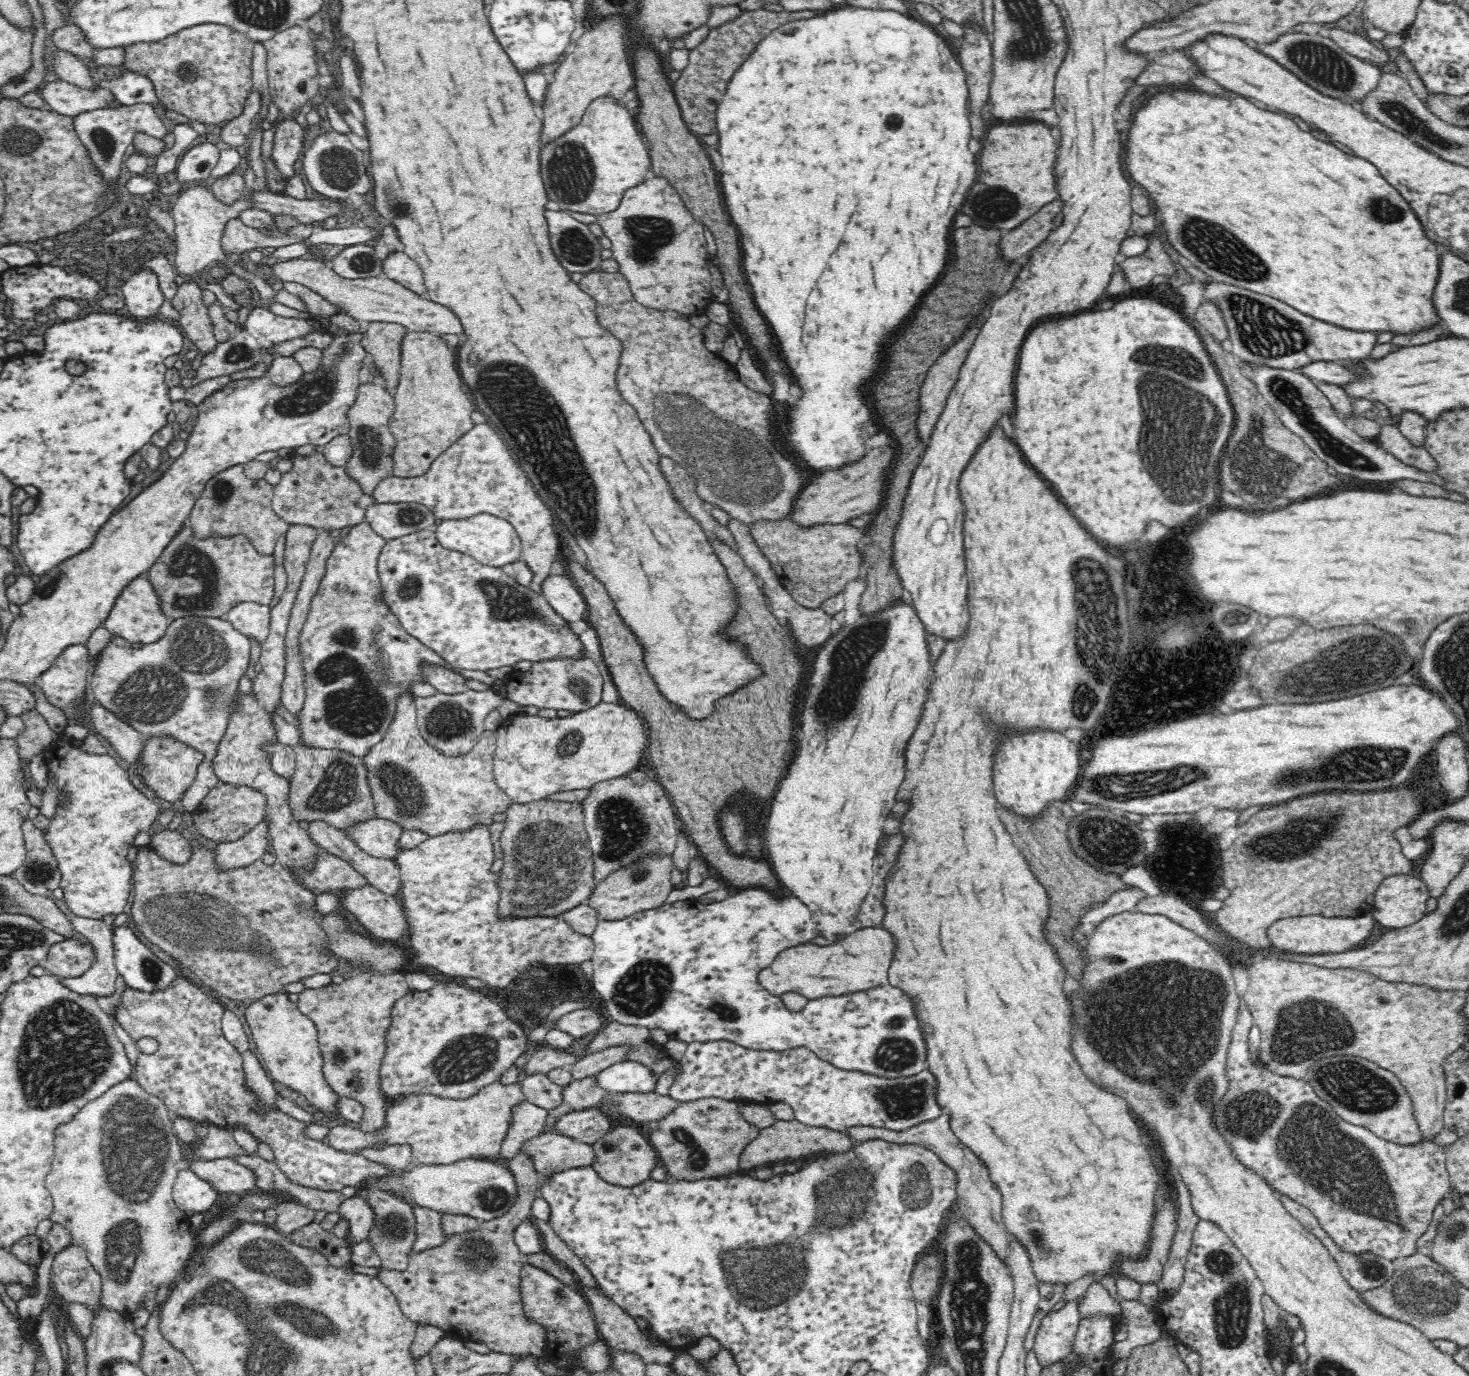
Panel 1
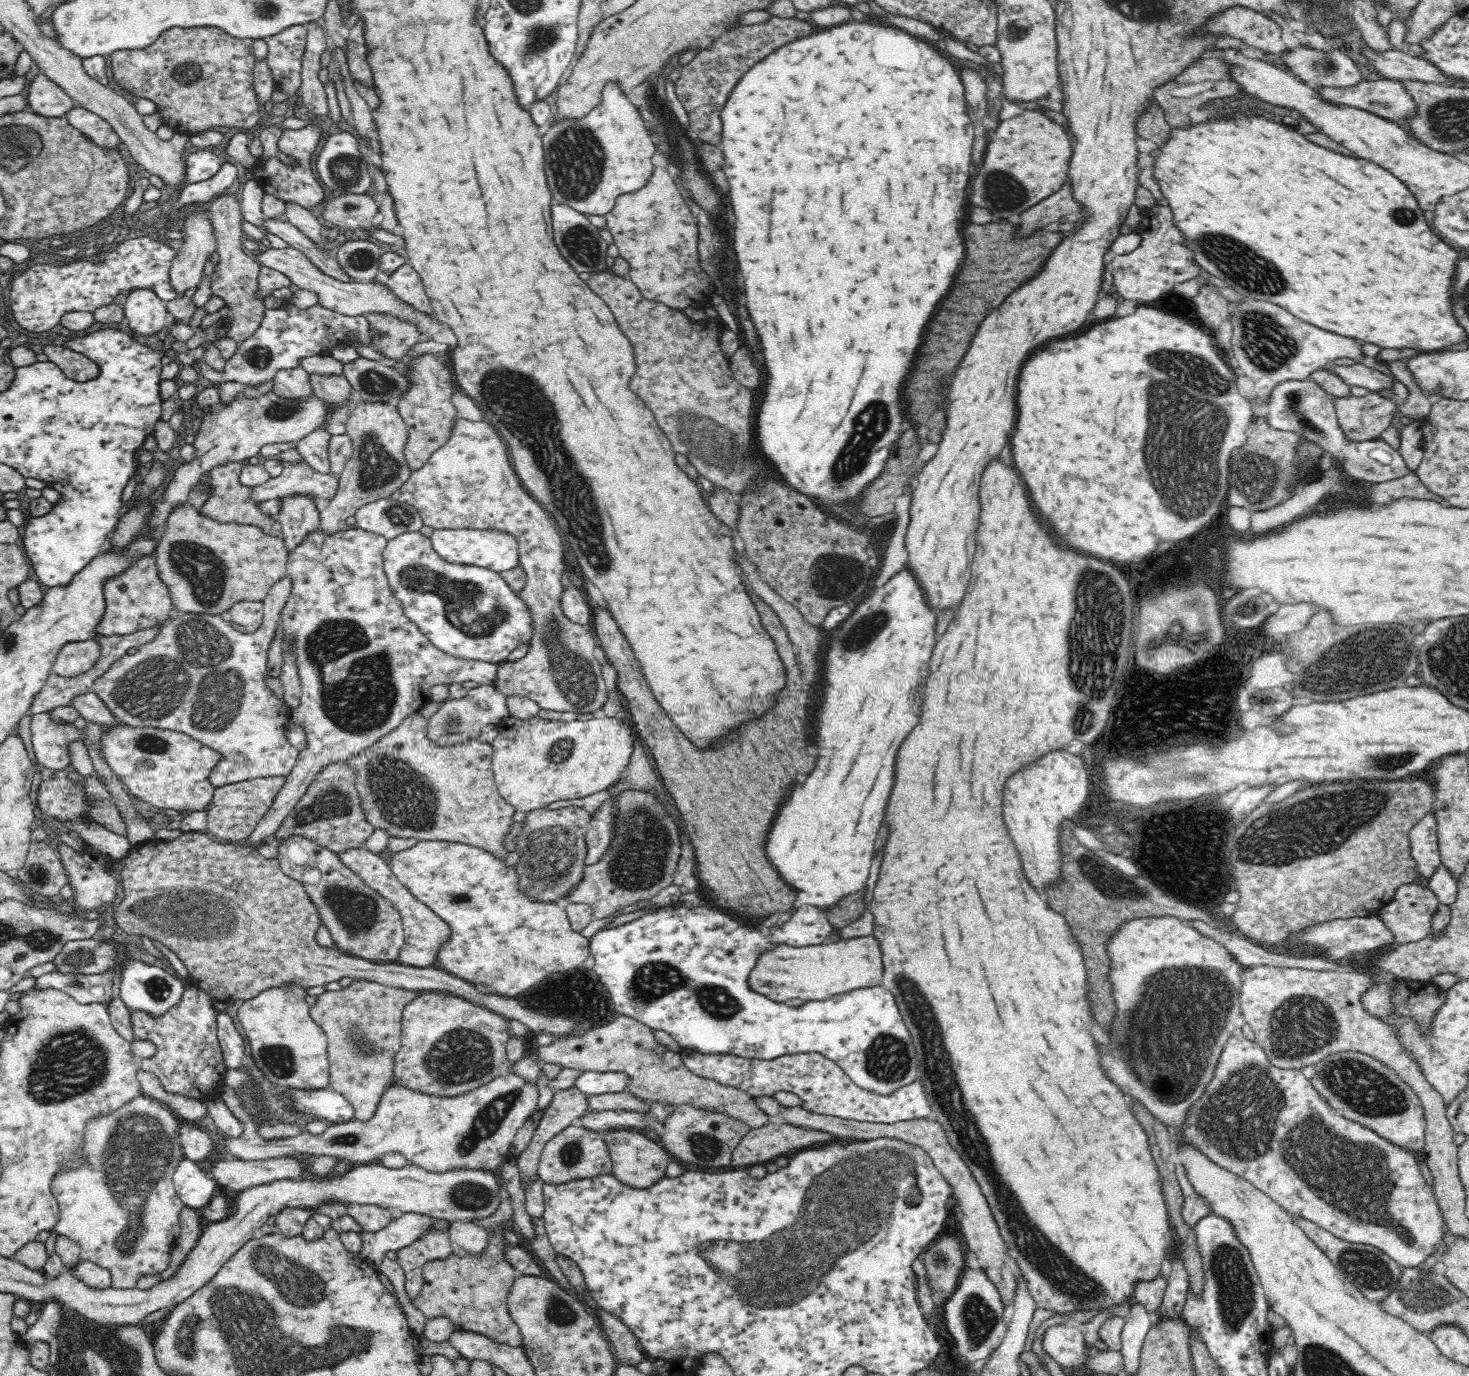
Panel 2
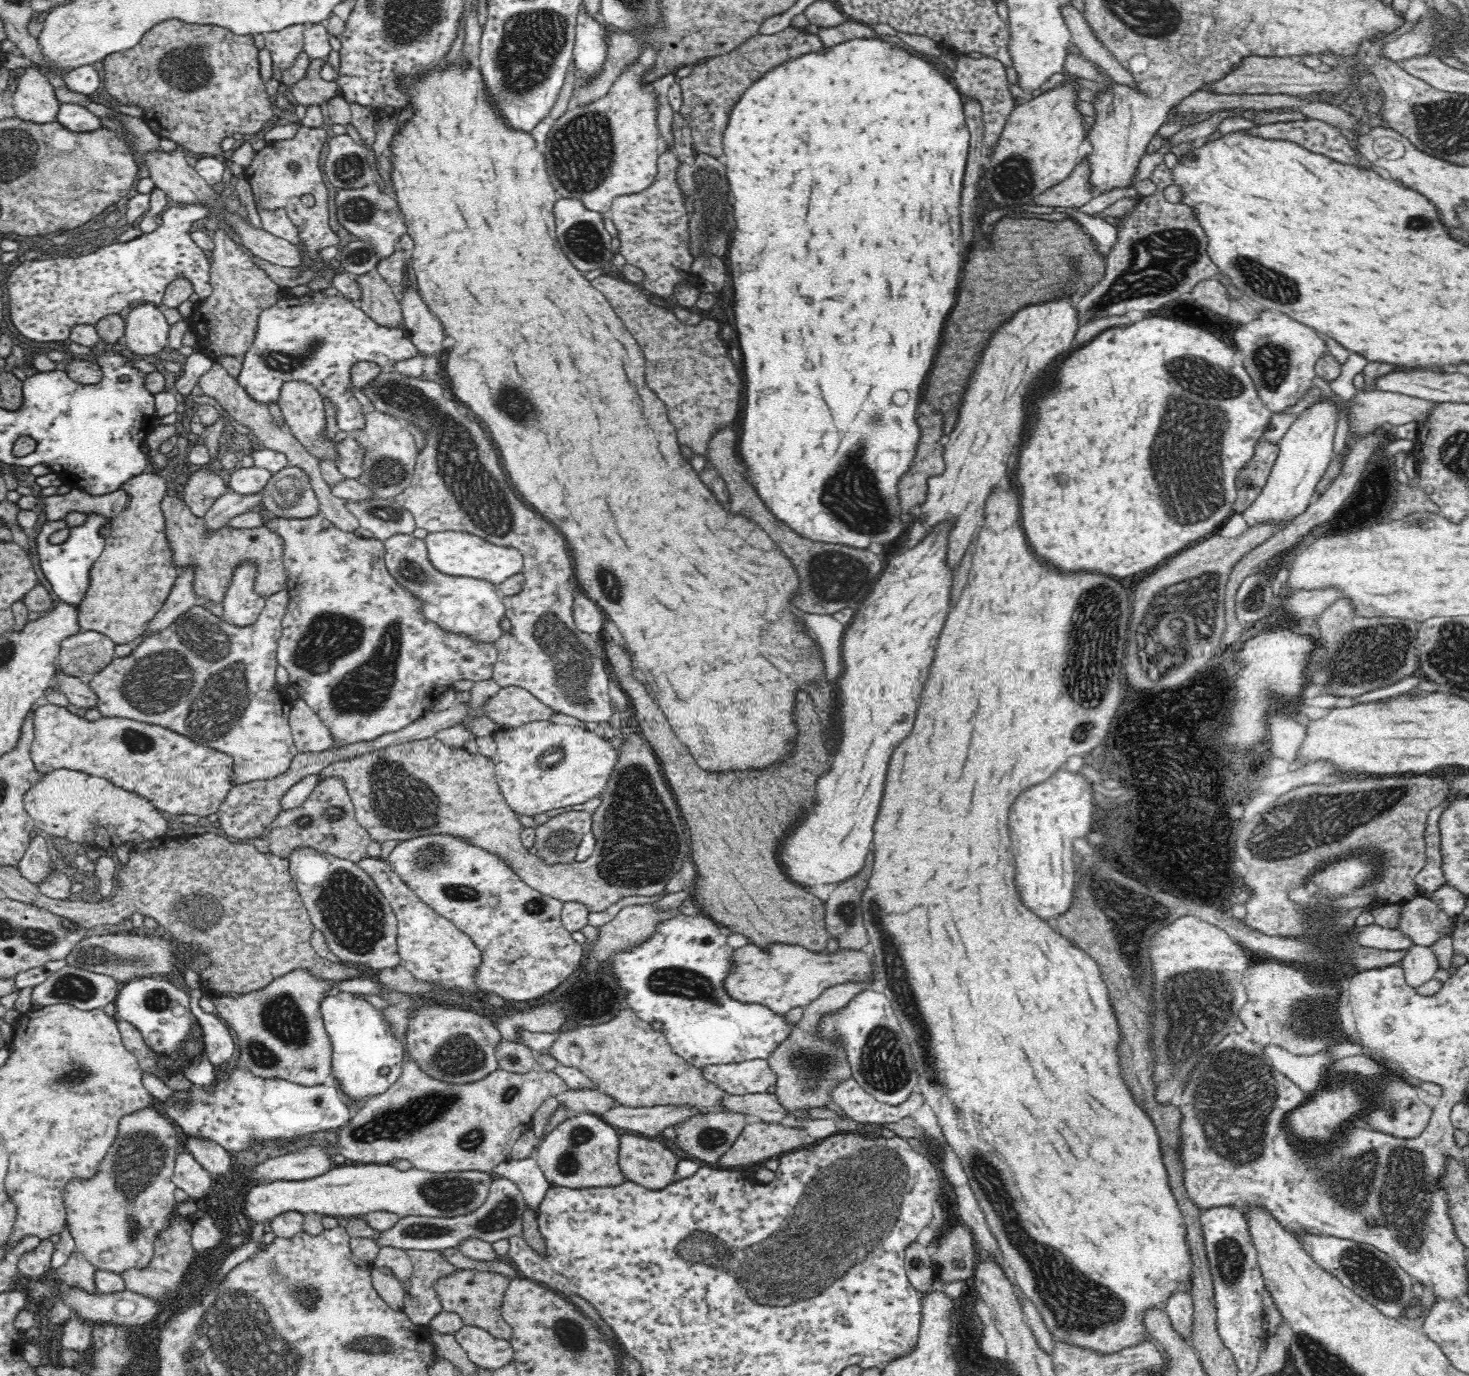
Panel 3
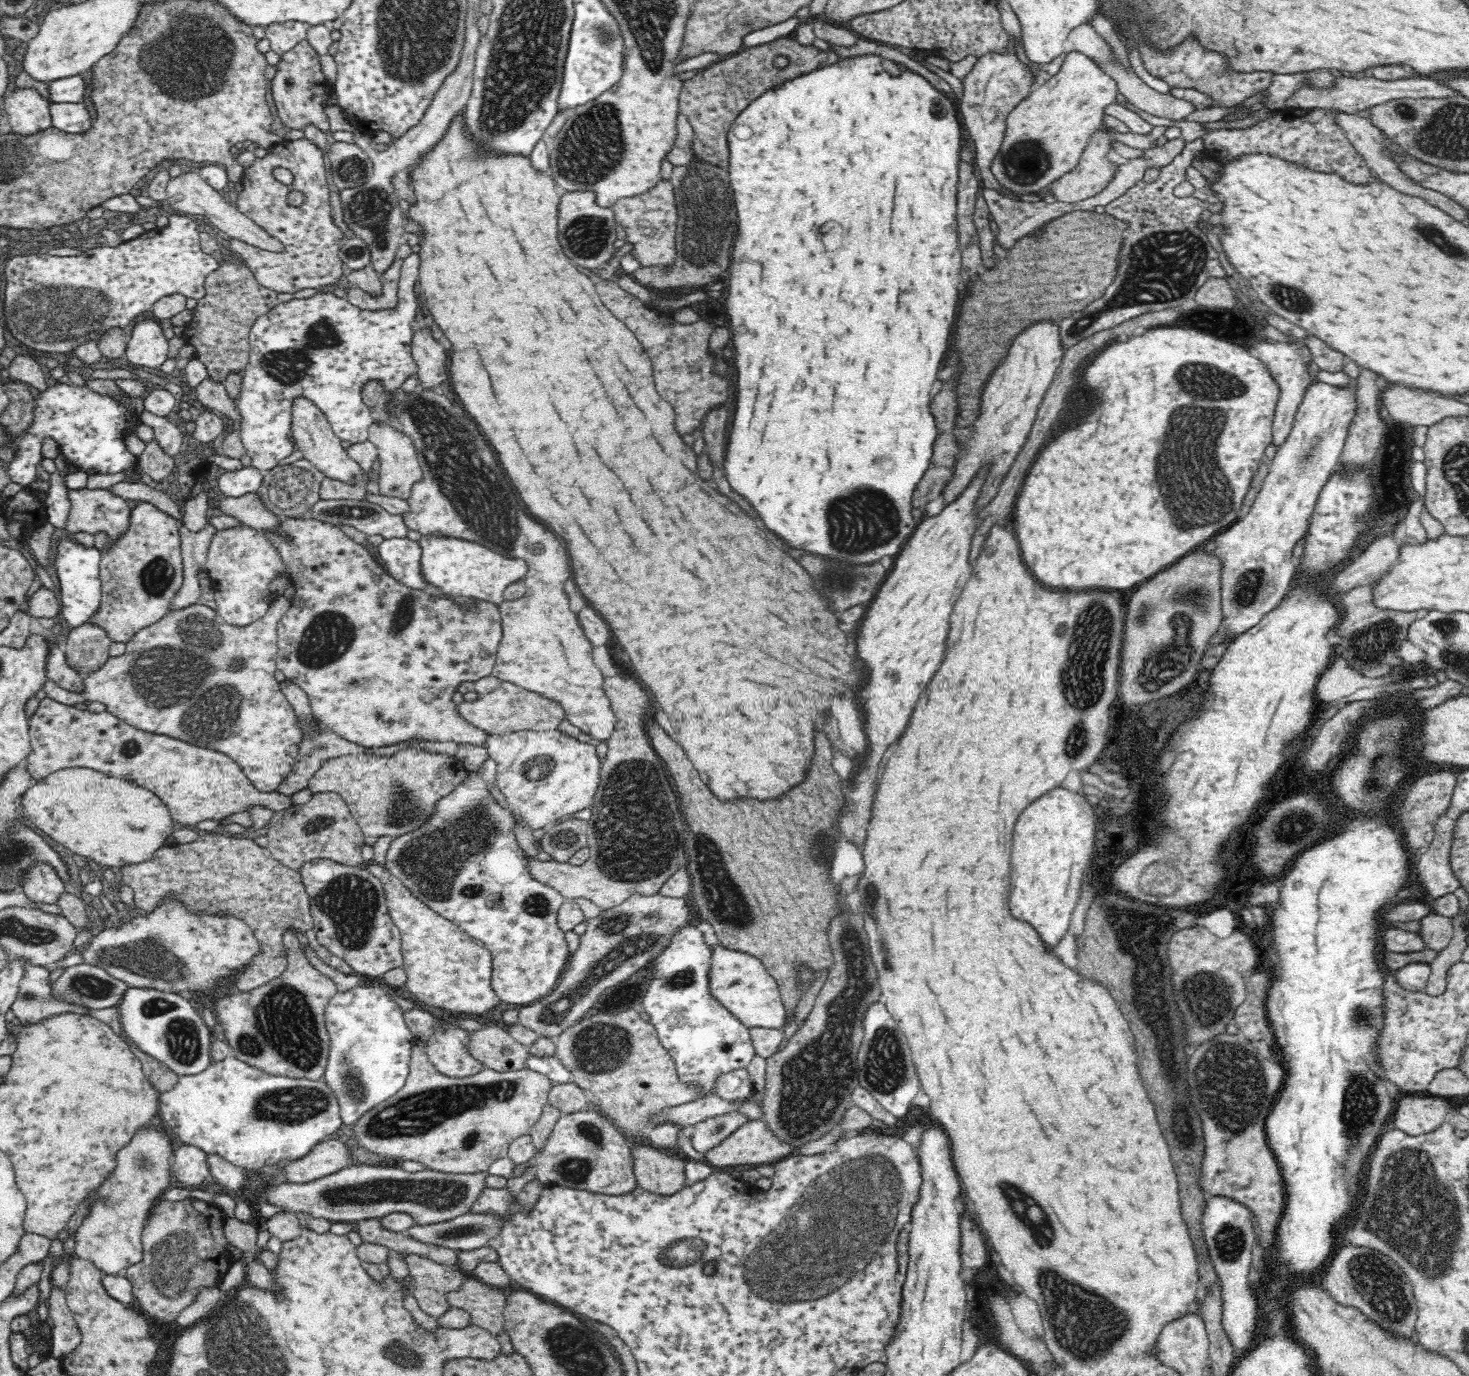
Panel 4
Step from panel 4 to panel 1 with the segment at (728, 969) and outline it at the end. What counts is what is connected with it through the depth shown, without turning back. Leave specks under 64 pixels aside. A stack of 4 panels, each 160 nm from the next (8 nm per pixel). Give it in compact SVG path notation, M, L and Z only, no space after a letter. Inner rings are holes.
M862 928L852 934L844 936L830 945L818 946L810 943L783 950L771 962L770 966L763 968L758 973L759 983L774 996L794 992L805 996L809 1000L822 997L833 997L857 993L880 985L888 984L888 971L894 956L894 938L884 928Z

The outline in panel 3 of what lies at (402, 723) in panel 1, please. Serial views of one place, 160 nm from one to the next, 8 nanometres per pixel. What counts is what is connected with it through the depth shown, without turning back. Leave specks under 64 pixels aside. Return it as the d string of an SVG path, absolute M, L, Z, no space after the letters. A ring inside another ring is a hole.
M636 725L632 726L631 732L634 733L630 733L626 736L625 742L623 742L623 740L618 741L620 748L620 760L618 760L618 764L616 764L616 768L614 772L612 772L612 776L610 776L608 786L604 788L604 792L600 795L602 799L600 807L596 813L591 816L593 822L590 831L596 839L594 852L587 861L574 861L571 865L548 865L544 863L540 857L536 857L536 855L528 853L528 849L522 845L520 838L521 830L524 827L520 823L519 815L506 802L504 795L502 795L502 791L500 791L500 786L498 785L498 780L496 777L496 764L493 759L480 754L479 751L478 753L471 753L462 747L449 748L444 744L444 742L442 742L442 740L438 740L434 735L428 736L428 738L420 738L420 740L400 742L398 745L384 748L378 752L370 751L369 753L360 754L358 757L347 754L341 761L334 762L327 768L322 769L320 772L320 780L329 777L340 777L344 779L346 789L348 790L348 795L350 795L351 801L354 805L357 822L369 832L371 840L375 840L380 843L387 840L401 842L403 840L408 840L419 836L430 836L435 834L454 836L459 839L464 839L464 841L468 841L468 843L476 847L480 847L488 853L498 855L498 857L500 857L500 859L502 859L502 861L504 861L504 863L506 863L506 865L508 865L508 867L516 873L517 877L520 878L527 886L530 886L533 890L539 891L541 894L552 898L556 898L556 900L562 901L563 903L573 902L585 904L589 908L589 912L602 912L603 910L606 910L606 908L609 908L609 906L612 906L615 902L618 902L618 900L622 900L622 898L629 896L650 897L666 891L666 886L680 870L682 864L684 864L684 862L688 862L688 860L692 860L692 858L690 858L691 848L688 846L688 844L690 844L690 836L688 836L688 832L686 832L684 824L680 822L680 812L678 812L678 806L676 806L676 802L674 802L672 792L668 790L668 784L666 784L664 776L660 774L660 768L658 768L656 756L652 753L652 750L650 750L651 746L649 745L649 742L646 741L643 735L638 732Z

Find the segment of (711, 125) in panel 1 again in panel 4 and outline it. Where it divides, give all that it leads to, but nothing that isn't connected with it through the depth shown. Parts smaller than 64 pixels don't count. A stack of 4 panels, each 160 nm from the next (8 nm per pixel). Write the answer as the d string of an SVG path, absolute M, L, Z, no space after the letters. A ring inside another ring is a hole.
M787 35L758 46L743 47L738 53L726 56L721 62L699 70L692 78L683 81L679 94L679 110L693 128L691 145L694 154L699 154L706 162L729 166L726 138L739 112L760 94L788 81L788 78L835 64L840 60L842 59L834 51L821 50L813 44L800 44L792 35ZM778 56L785 56L789 61L788 66L776 67L775 59Z

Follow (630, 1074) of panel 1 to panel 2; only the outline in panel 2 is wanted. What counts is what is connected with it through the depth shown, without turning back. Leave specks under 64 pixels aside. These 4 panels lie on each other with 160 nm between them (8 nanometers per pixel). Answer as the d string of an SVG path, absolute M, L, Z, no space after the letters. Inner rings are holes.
M584 1071L575 1082L575 1087L586 1095L598 1095L626 1091L630 1077L625 1072Z

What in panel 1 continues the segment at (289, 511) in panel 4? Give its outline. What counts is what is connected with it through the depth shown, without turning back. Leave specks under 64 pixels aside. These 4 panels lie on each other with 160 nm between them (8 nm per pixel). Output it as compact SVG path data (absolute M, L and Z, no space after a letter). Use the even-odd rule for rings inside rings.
M291 525L286 533L283 565L287 572L287 587L276 606L271 608L269 635L261 644L259 656L259 662L263 667L252 680L251 692L234 694L234 708L230 710L224 736L218 742L217 754L212 760L212 771L222 784L248 786L264 795L266 803L264 822L268 826L276 860L290 869L294 866L310 868L308 862L314 860L319 846L309 837L304 826L293 818L292 808L289 805L289 780L280 777L272 770L272 755L266 751L266 746L278 743L273 718L278 715L277 709L282 705L286 664L285 636L288 632L287 626L292 606L304 578L309 554L316 542L318 530L311 526Z

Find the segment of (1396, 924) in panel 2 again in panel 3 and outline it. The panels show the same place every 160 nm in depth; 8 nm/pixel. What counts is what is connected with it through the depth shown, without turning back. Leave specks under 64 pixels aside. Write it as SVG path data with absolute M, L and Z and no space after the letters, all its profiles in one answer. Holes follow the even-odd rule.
M1414 895L1400 904L1396 928L1418 946L1432 946L1444 934L1451 934L1453 918L1430 897Z

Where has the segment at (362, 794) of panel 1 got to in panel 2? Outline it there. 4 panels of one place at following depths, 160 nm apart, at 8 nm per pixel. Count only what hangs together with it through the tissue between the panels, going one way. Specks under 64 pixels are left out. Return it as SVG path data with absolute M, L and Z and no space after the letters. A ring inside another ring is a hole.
M346 761L336 762L320 770L284 824L275 832L275 837L282 840L284 836L297 834L335 853L348 848L364 848L364 842L372 834L374 826L368 823L364 815L361 798L356 790L356 774L356 770Z

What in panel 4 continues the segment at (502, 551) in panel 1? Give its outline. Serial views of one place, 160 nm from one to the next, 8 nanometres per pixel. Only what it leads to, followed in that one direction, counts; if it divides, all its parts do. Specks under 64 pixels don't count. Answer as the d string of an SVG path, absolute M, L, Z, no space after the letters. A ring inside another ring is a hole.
M423 535L419 544L422 547L421 569L425 579L436 590L453 598L460 596L490 600L490 603L499 606L504 601L503 590L512 582L523 579L528 572L525 560L508 558L485 545L462 538Z

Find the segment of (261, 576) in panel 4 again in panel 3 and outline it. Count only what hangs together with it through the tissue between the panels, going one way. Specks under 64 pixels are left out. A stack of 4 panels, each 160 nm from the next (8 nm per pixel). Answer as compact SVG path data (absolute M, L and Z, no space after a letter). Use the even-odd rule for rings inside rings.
M246 563L235 570L223 600L224 616L232 625L248 626L260 616L265 599L254 592L256 567Z

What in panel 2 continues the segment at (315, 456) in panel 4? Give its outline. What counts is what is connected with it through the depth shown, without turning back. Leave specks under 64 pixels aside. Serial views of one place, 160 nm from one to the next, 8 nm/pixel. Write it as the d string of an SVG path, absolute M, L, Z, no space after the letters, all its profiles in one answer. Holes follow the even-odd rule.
M300 365L278 370L272 381L272 390L282 398L302 399L313 392L309 373Z

